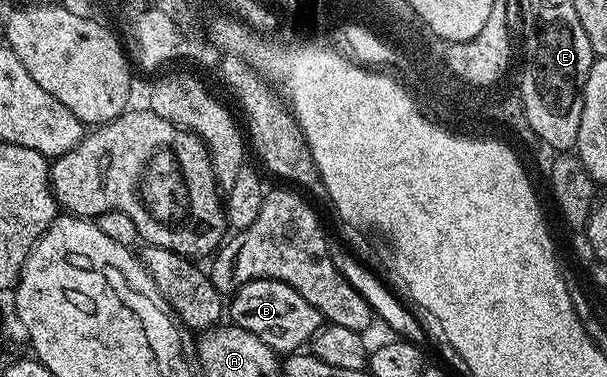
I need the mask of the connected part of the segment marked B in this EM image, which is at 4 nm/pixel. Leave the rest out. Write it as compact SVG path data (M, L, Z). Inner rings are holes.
M268 278L253 280L230 295L229 318L234 325L245 328L245 332L253 332L257 340L269 344L271 350L283 356L302 351L325 322L323 313L309 304L301 292Z

